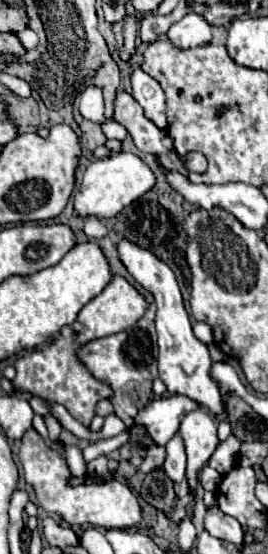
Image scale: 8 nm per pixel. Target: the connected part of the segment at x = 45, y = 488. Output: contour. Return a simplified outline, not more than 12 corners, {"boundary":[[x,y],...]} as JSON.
{"boundary":[[31,428],[19,452],[37,502],[69,526],[133,528],[119,480],[69,486],[57,450]]}

